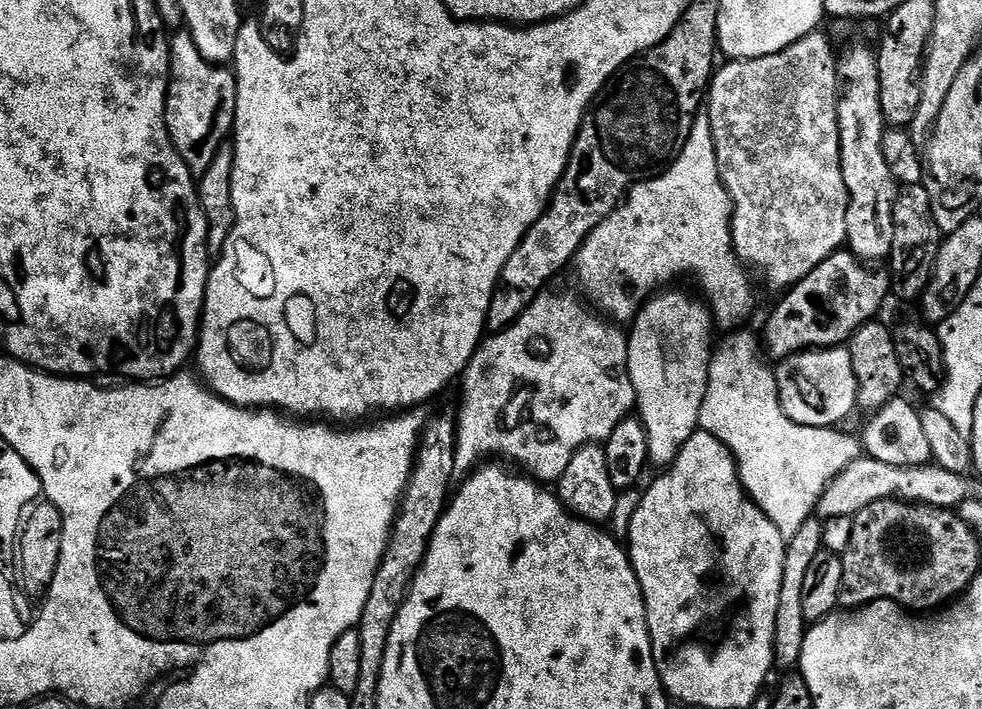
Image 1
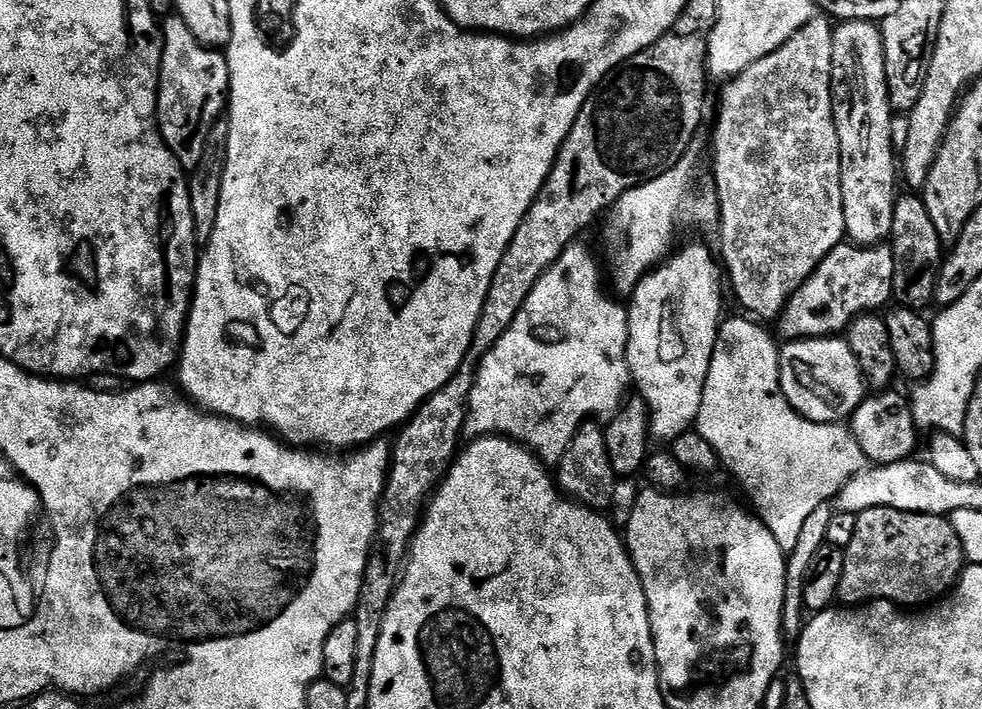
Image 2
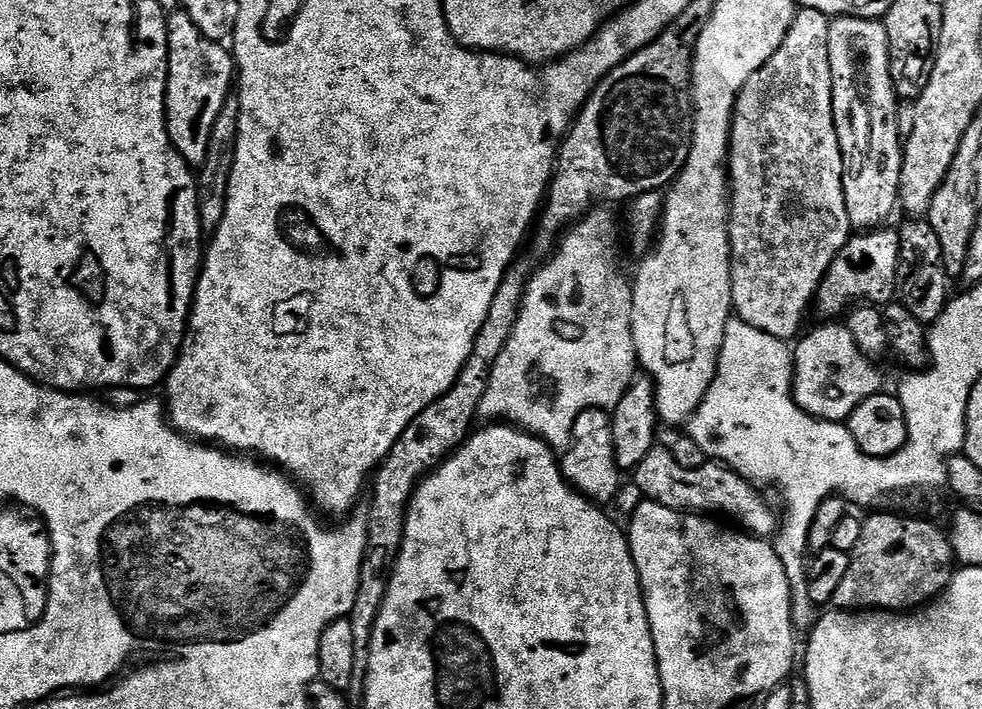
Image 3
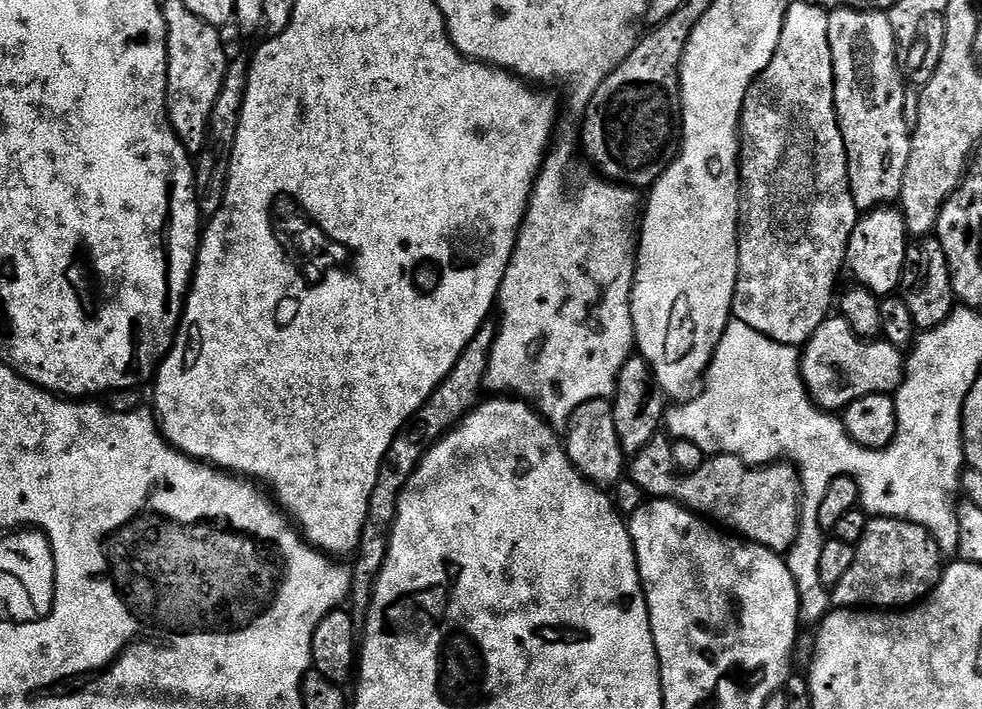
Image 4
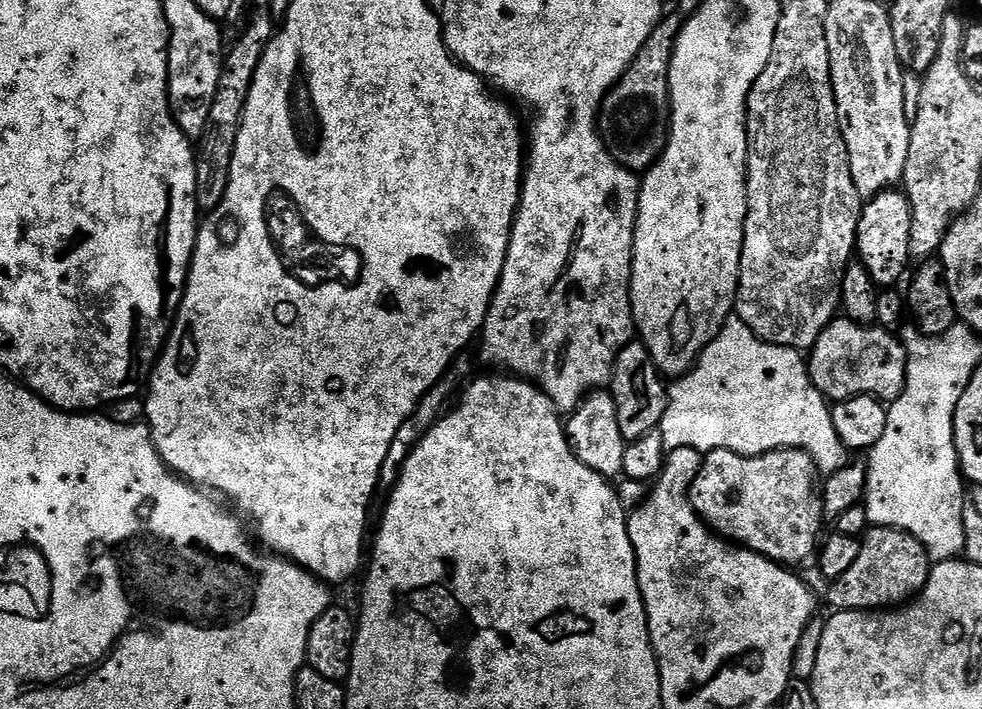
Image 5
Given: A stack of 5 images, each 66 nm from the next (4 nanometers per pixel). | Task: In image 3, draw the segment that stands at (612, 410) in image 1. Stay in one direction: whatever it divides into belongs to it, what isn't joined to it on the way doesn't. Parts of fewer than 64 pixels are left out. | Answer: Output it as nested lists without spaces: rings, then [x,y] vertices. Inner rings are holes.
[[[597,206],[588,215],[583,216],[575,224],[571,225],[563,233],[558,247],[551,253],[550,259],[552,261],[549,264],[542,265],[537,272],[535,269],[531,273],[528,289],[524,291],[524,300],[520,304],[518,322],[510,334],[502,354],[498,354],[498,362],[494,362],[492,373],[488,375],[486,394],[482,394],[482,402],[480,403],[479,415],[483,419],[485,416],[485,421],[511,422],[515,427],[522,428],[525,432],[530,432],[532,435],[539,436],[540,439],[545,440],[552,447],[553,452],[557,454],[563,454],[570,446],[574,422],[578,418],[578,414],[582,414],[582,410],[587,408],[603,408],[605,410],[616,408],[618,402],[622,402],[622,394],[626,394],[630,382],[638,374],[636,347],[634,346],[634,334],[632,333],[633,281],[630,279],[629,273],[627,276],[624,273],[623,266],[620,265],[620,228],[616,225],[615,214],[608,208],[611,207]]]

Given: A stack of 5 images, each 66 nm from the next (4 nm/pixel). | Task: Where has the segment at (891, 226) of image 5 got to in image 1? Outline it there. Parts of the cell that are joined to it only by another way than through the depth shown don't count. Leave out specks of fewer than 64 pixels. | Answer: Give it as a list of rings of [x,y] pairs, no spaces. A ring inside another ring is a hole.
[[[841,250],[810,270],[806,278],[781,295],[784,297],[780,305],[769,314],[762,335],[763,351],[779,362],[800,352],[847,345],[863,324],[881,315],[880,307],[890,300],[892,282],[889,273],[871,272],[868,268],[871,267],[851,250]]]

